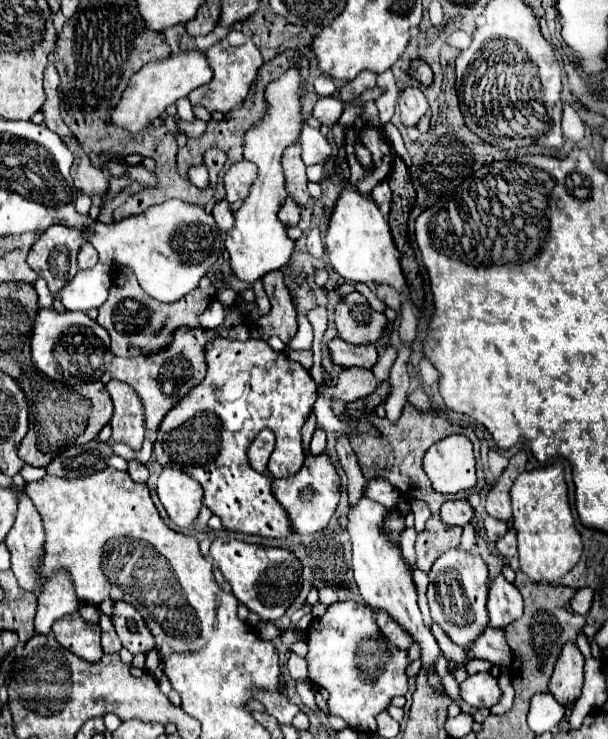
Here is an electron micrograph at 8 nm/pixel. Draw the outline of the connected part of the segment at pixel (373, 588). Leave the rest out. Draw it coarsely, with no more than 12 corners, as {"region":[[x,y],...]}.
{"region":[[367,497],[349,511],[355,583],[421,647],[435,671],[439,645],[425,627],[401,549]]}

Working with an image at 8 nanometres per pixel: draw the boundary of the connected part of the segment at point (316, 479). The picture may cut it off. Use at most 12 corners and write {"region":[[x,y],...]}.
{"region":[[327,453],[271,485],[291,531],[329,525],[341,479]]}

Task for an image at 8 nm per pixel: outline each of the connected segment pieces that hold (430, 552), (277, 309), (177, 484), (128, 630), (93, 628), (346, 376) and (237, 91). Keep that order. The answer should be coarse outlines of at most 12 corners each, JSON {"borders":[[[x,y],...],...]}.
{"borders":[[[431,515],[415,541],[417,569],[459,547],[461,527]],[[281,271],[263,277],[271,311],[253,323],[253,337],[297,333],[297,313]],[[163,467],[157,495],[177,527],[189,527],[203,505],[201,485]],[[129,603],[113,605],[113,623],[133,655],[155,647],[153,635]],[[79,611],[57,619],[53,635],[89,663],[103,655],[99,625]],[[347,367],[318,395],[357,401],[377,389],[371,369]],[[231,31],[207,51],[215,75],[191,105],[229,113],[245,101],[261,53]]]}

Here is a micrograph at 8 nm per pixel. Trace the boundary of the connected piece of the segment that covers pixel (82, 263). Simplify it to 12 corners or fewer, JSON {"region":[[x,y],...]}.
{"region":[[91,243],[79,249],[79,267],[89,269],[97,263]]}

